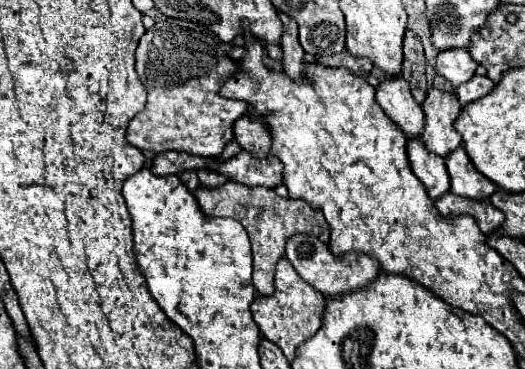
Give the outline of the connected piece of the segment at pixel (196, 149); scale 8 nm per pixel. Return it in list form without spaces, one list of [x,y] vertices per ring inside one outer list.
[[[155,22],[137,48],[137,74],[147,88],[147,106],[135,114],[127,128],[127,140],[139,150],[177,150],[203,158],[215,158],[233,140],[233,122],[247,112],[245,102],[219,96],[223,82],[235,72],[229,66],[225,44],[203,32],[193,32],[169,22]]]

